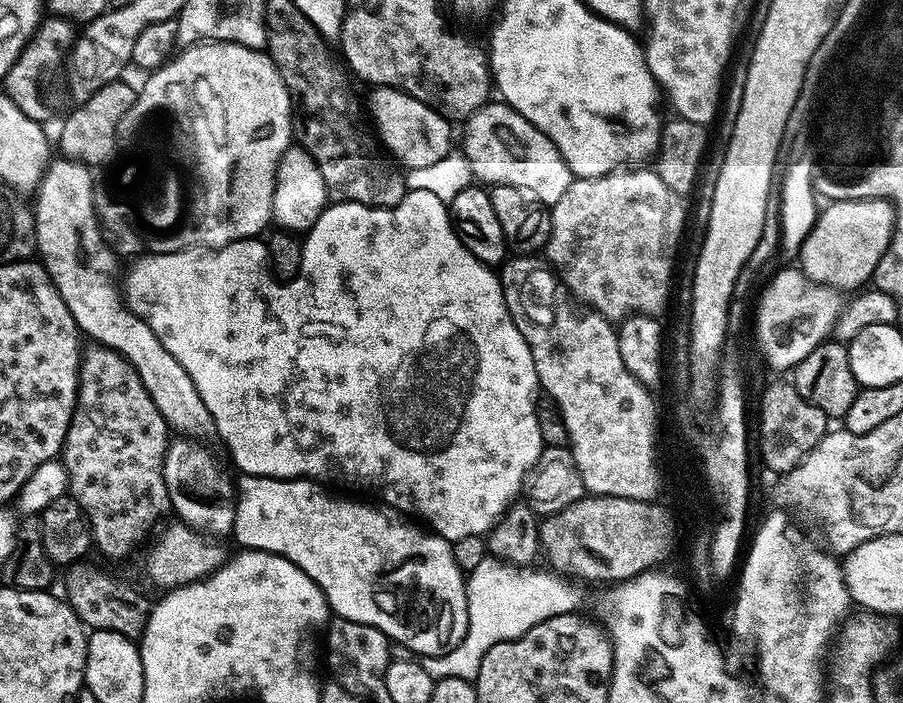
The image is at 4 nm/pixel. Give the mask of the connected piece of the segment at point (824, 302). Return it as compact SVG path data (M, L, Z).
M793 266L793 268L784 268L780 273L777 274L776 277L773 278L772 281L769 282L768 285L765 283L763 285L762 291L759 293L760 296L760 305L756 308L756 340L760 343L760 352L764 355L764 360L769 364L772 368L788 368L787 370L795 369L796 364L798 362L802 362L802 358L806 358L806 354L810 354L810 350L814 350L818 345L825 343L833 335L836 323L838 322L840 315L842 314L846 300L840 296L841 293L837 291L837 289L831 288L830 286L826 286L825 284L819 284L818 282L814 282L811 278L808 277L805 272L803 272L799 267Z

